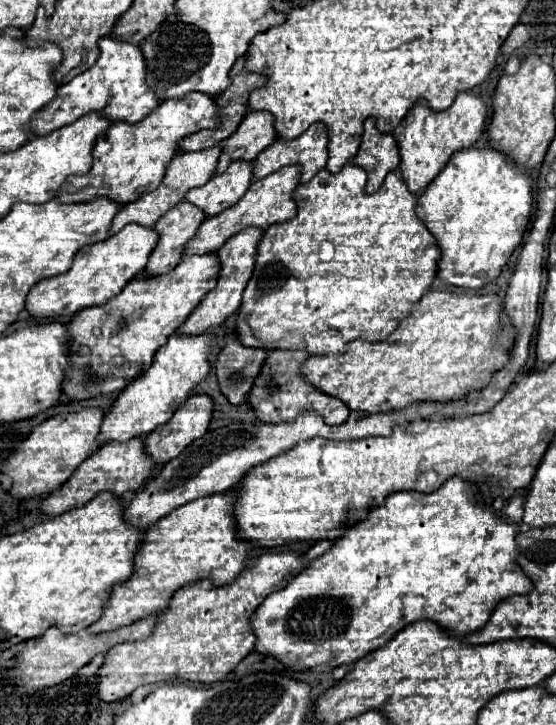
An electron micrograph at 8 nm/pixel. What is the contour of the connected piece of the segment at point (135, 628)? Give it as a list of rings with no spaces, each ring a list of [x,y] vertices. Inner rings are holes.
[[[150,614],[148,618],[140,618],[120,630],[112,630],[112,632],[100,632],[100,634],[92,634],[88,630],[80,630],[76,634],[62,634],[58,626],[50,626],[46,630],[46,634],[32,638],[26,642],[26,648],[22,652],[16,654],[16,666],[6,674],[6,680],[12,684],[20,686],[20,694],[30,694],[38,688],[44,686],[54,686],[64,682],[66,678],[74,676],[82,666],[86,666],[96,654],[100,652],[108,652],[112,646],[122,644],[122,642],[130,642],[130,640],[146,640],[154,626],[156,626],[158,614]]]

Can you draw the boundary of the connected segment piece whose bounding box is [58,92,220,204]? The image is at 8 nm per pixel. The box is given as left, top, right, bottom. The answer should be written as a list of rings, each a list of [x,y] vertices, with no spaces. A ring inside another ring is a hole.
[[[190,92],[186,94],[186,98],[164,100],[158,110],[154,110],[136,124],[110,124],[108,132],[100,136],[94,144],[92,170],[82,176],[70,176],[62,184],[58,198],[62,202],[88,202],[92,198],[108,196],[124,204],[138,200],[142,194],[154,190],[162,182],[166,166],[176,156],[182,138],[202,128],[214,128],[220,124],[218,112],[220,108],[212,96],[202,92]]]

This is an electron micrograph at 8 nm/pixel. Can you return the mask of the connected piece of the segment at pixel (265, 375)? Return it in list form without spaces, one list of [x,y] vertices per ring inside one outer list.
[[[268,350],[266,362],[248,394],[248,404],[254,408],[256,416],[262,422],[288,422],[296,418],[302,410],[316,410],[330,426],[342,424],[348,418],[350,408],[340,398],[324,394],[322,390],[306,382],[306,378],[302,378],[300,368],[308,360],[308,356],[310,354],[306,350]]]

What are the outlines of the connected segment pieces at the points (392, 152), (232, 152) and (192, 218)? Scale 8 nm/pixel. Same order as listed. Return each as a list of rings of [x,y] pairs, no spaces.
[[[368,118],[364,122],[364,134],[362,134],[362,144],[358,148],[358,154],[354,158],[354,164],[362,166],[368,172],[368,184],[366,192],[376,192],[386,174],[400,164],[400,154],[398,154],[398,144],[396,138],[390,132],[380,132],[376,128],[374,118]]]
[[[250,110],[238,130],[220,144],[222,154],[218,160],[216,174],[222,174],[230,166],[230,162],[236,160],[252,162],[266,146],[276,140],[276,136],[278,134],[274,128],[274,116],[270,112]]]
[[[182,200],[172,210],[168,210],[156,224],[156,232],[160,236],[156,248],[150,254],[146,272],[148,274],[166,274],[172,270],[184,256],[184,248],[190,238],[196,236],[204,220],[204,212],[194,204]]]

